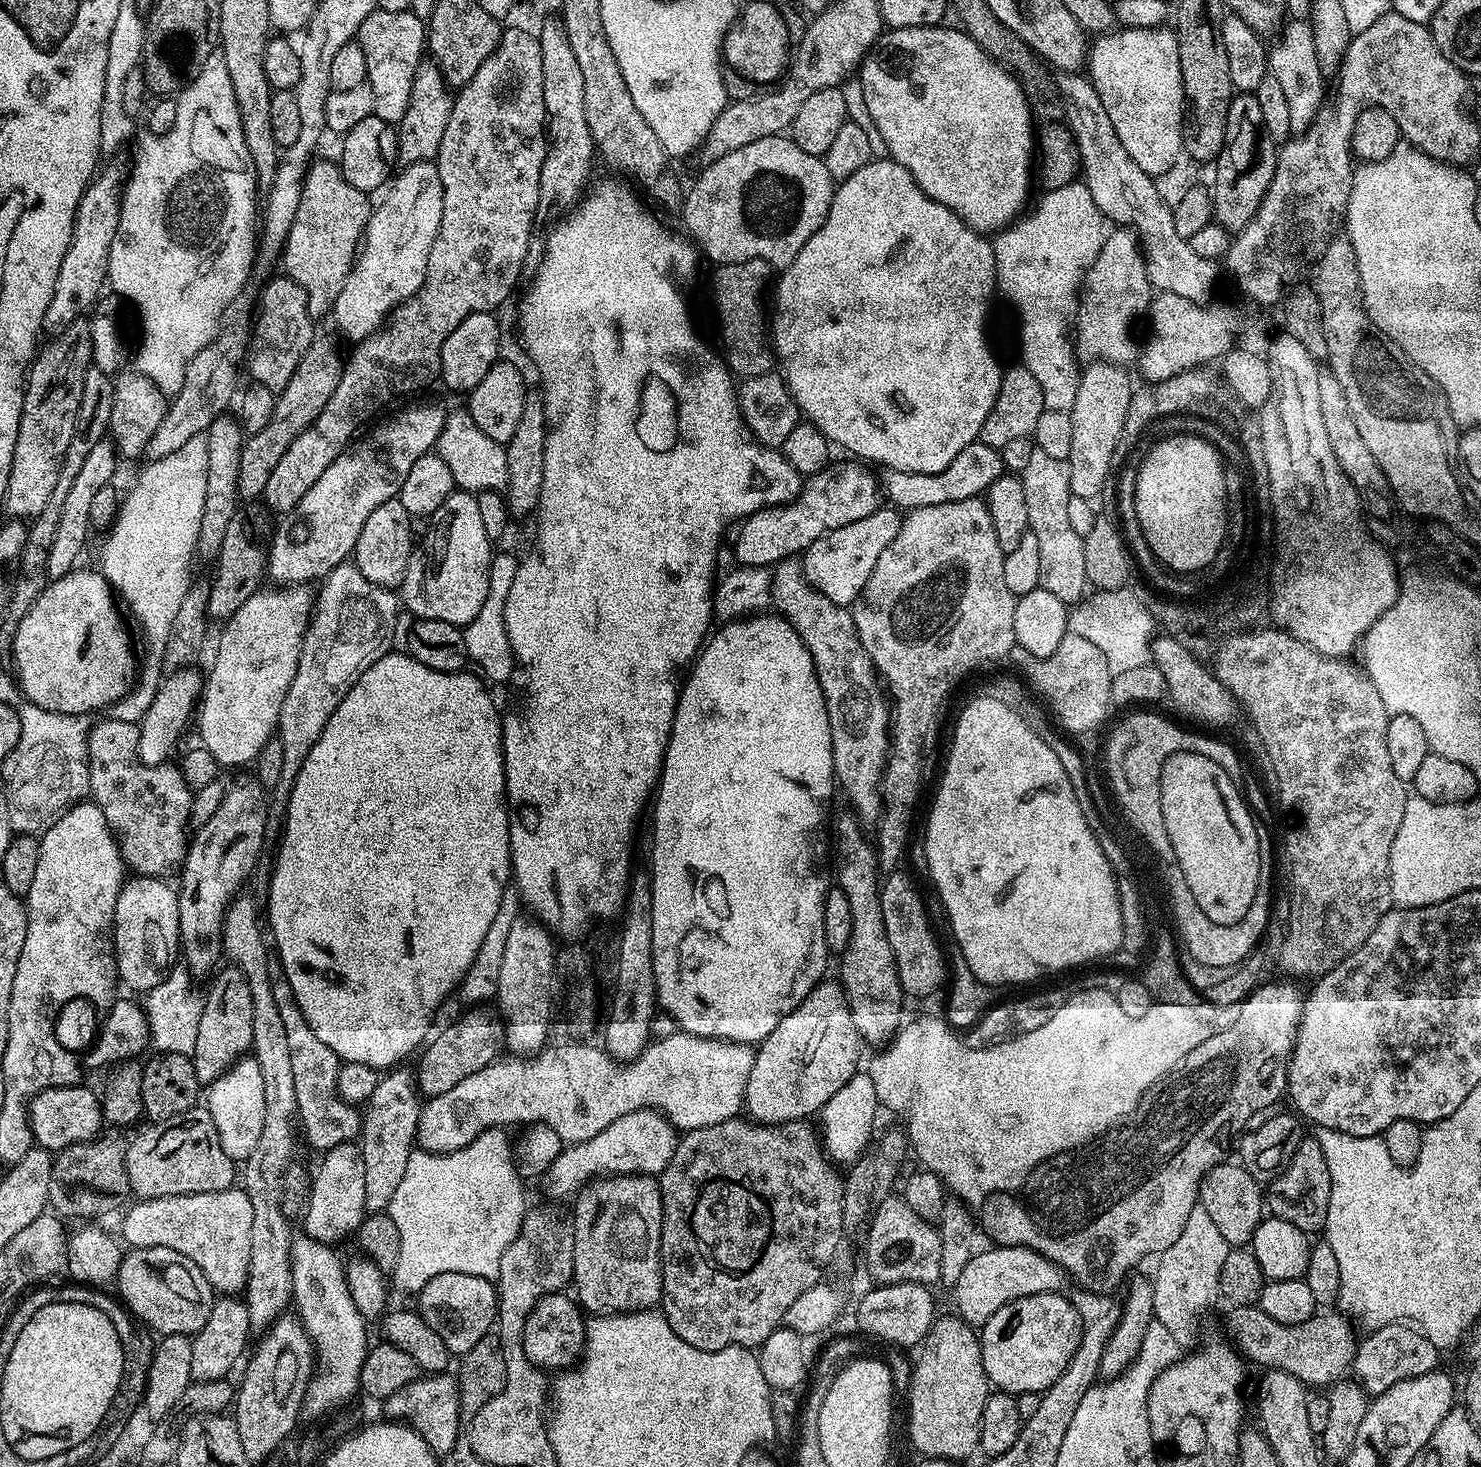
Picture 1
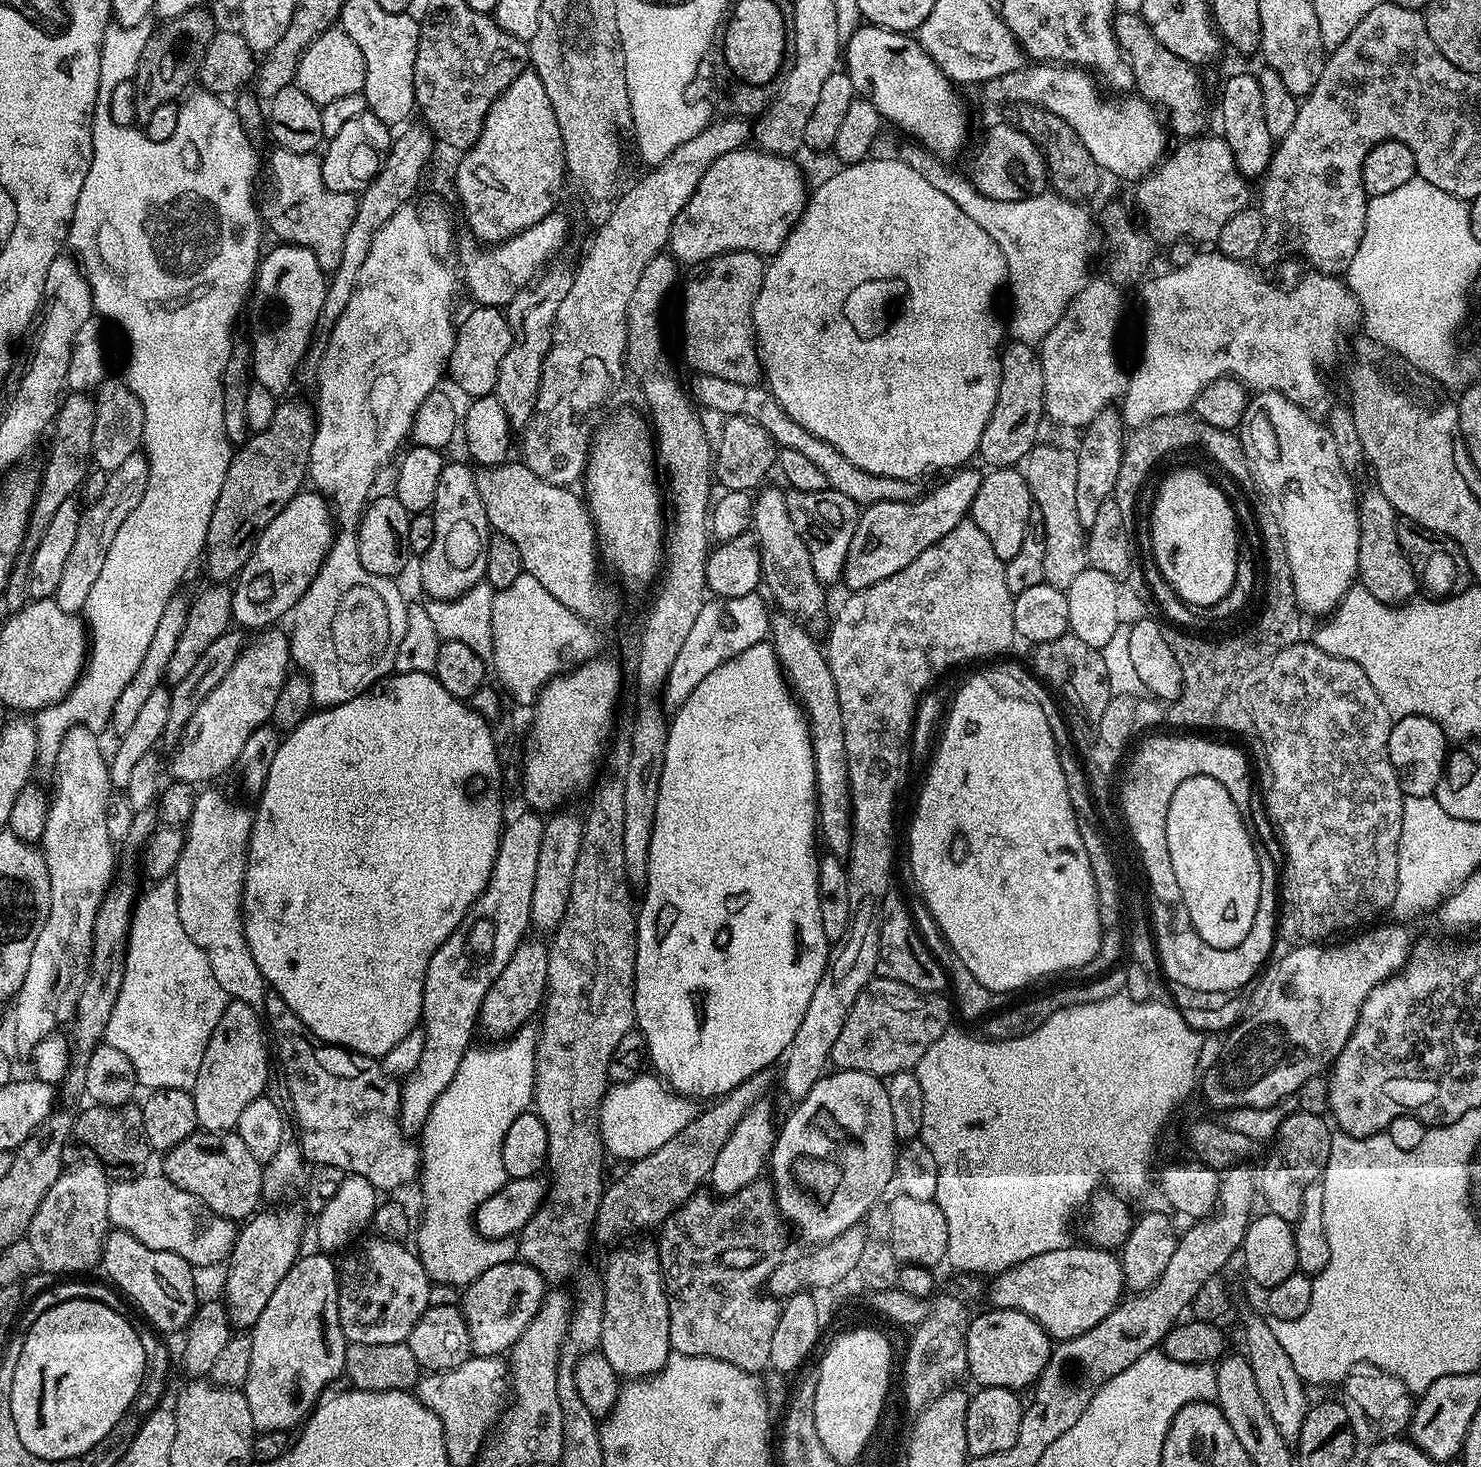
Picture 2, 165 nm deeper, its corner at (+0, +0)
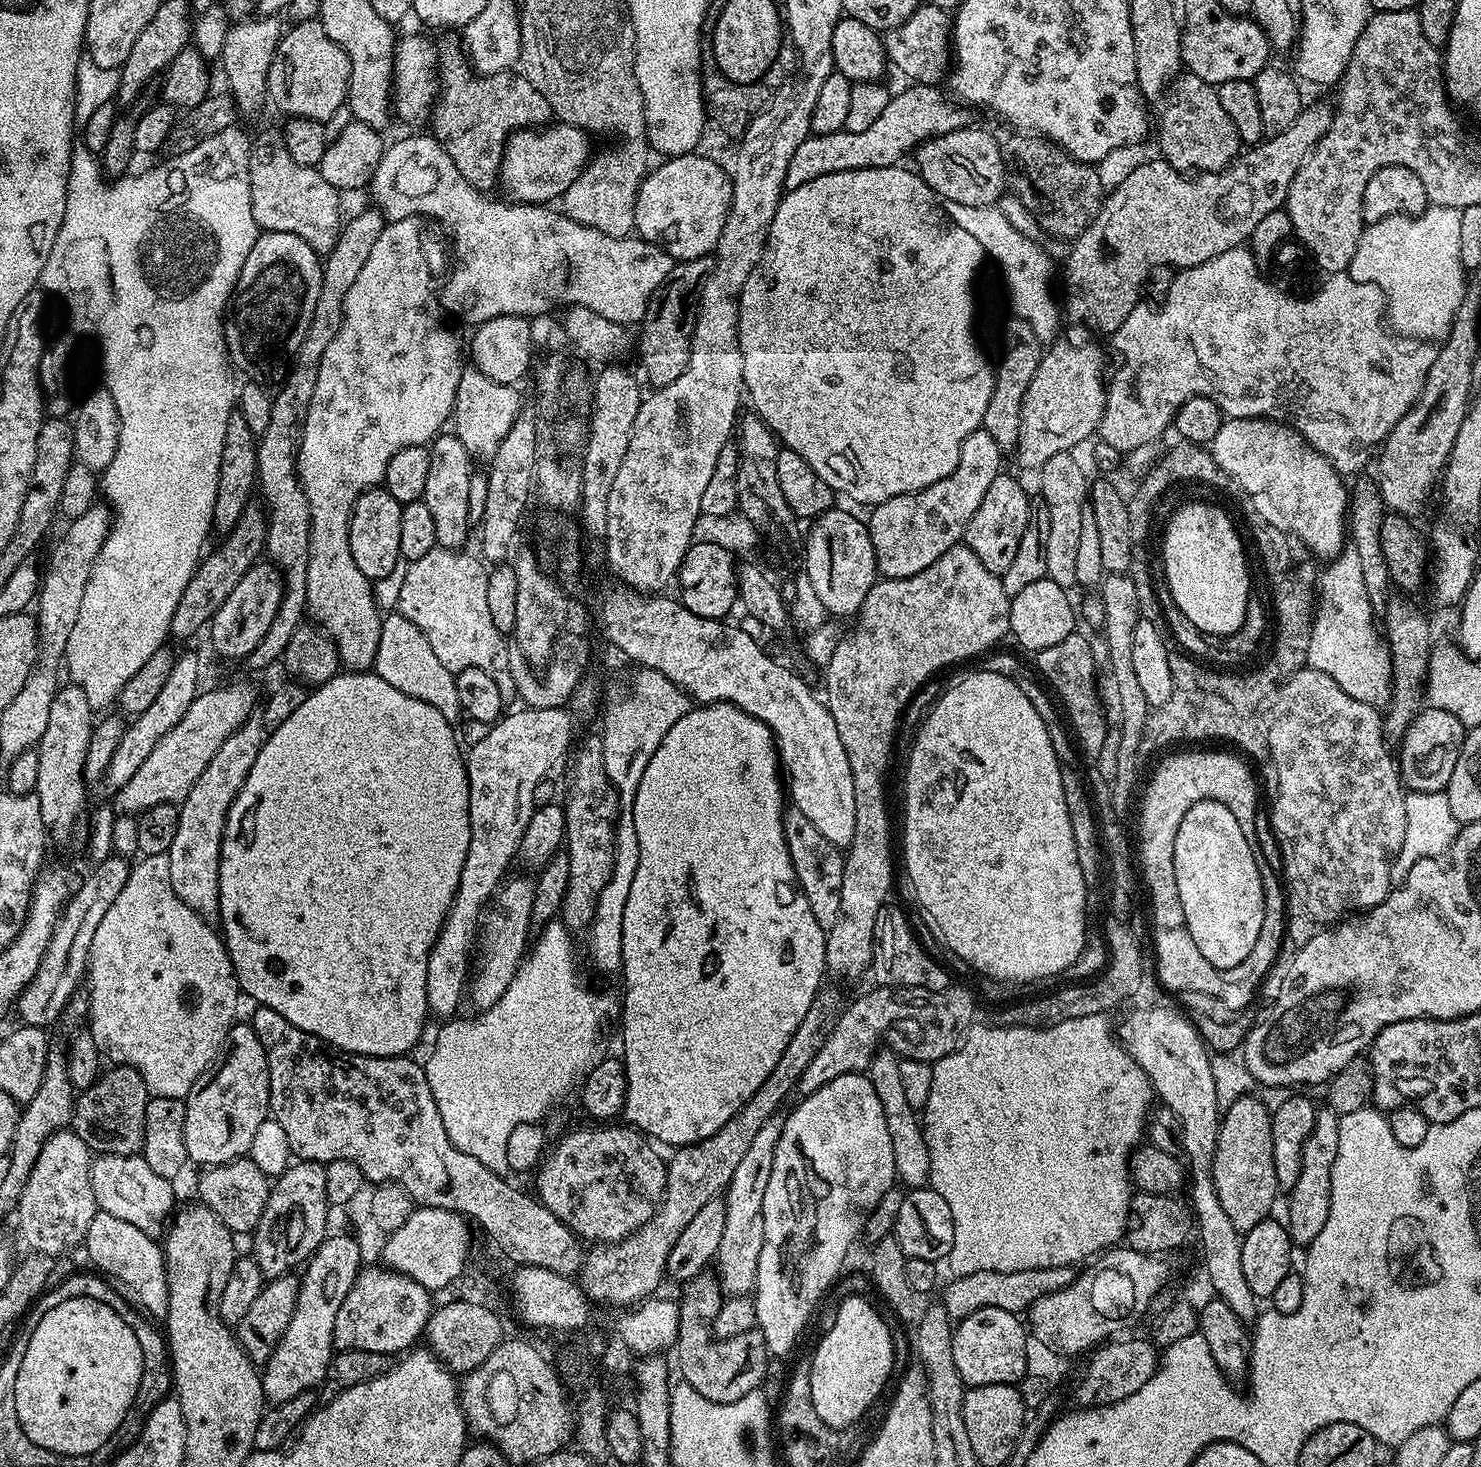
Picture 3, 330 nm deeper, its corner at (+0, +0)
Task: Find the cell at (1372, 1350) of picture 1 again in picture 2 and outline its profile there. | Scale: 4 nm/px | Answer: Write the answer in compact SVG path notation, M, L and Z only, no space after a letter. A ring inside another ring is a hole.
M1360 1363L1351 1369L1347 1378L1343 1380L1340 1386L1343 1396L1340 1397L1344 1407L1347 1410L1348 1420L1351 1422L1352 1432L1355 1434L1357 1441L1365 1444L1379 1443L1381 1440L1393 1439L1400 1432L1409 1427L1411 1423L1412 1410L1414 1407L1411 1395L1400 1387L1397 1377L1391 1377L1381 1371L1380 1368L1373 1364Z

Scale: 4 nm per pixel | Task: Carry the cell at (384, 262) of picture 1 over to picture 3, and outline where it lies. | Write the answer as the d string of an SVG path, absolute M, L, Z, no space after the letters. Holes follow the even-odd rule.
M411 216L410 218L402 218L401 220L394 220L385 223L382 234L378 234L378 242L374 242L374 250L370 250L370 258L366 258L366 266L362 266L362 274L358 274L358 282L354 282L354 286L350 286L350 294L346 294L346 302L344 303L344 317L340 323L340 329L338 334L334 334L334 342L330 342L330 346L326 346L326 354L322 354L322 362L318 366L318 382L314 386L314 398L310 398L310 410L306 414L306 426L304 427L304 437L300 443L300 453L296 455L296 471L300 478L300 483L308 499L310 505L310 542L308 543L308 569L306 570L306 598L308 599L308 611L307 615L311 617L313 621L322 629L324 633L334 641L336 649L340 655L340 663L345 669L354 672L366 672L369 671L376 663L376 655L378 654L378 642L382 638L382 628L384 626L384 616L382 615L382 609L376 604L375 594L373 592L373 581L366 578L366 574L362 574L362 570L358 570L358 566L354 566L354 554L350 554L350 518L352 517L352 508L358 502L360 495L365 492L367 488L377 487L383 481L384 475L386 474L386 466L390 462L390 458L394 458L394 454L398 454L398 450L406 450L410 446L418 446L419 444L427 445L429 442L436 439L437 436L441 435L444 423L449 423L450 417L453 415L456 406L456 391L458 390L458 382L460 381L460 373L462 371L462 363L460 364L460 340L451 332L450 329L444 325L445 317L442 315L442 309L438 303L438 294L432 290L432 276L428 273L428 260L424 257L424 246L420 242L420 224L421 221L417 217Z

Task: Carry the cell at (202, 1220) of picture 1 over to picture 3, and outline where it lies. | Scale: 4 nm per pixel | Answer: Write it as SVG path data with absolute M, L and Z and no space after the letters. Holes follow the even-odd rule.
M97 1155L92 1161L90 1182L94 1186L94 1198L99 1211L114 1214L114 1218L122 1218L122 1222L130 1222L130 1226L138 1226L138 1230L147 1236L160 1238L165 1235L177 1207L176 1192L172 1189L174 1184L162 1178L162 1174L154 1174L143 1155Z

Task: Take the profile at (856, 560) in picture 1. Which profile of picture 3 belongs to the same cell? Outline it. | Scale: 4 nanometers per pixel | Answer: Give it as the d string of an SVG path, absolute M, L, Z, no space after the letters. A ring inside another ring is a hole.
M983 430L972 432L966 438L966 442L962 442L962 454L958 458L958 466L946 478L917 492L895 496L886 502L875 505L871 509L872 517L867 517L866 523L870 542L874 546L877 573L886 580L910 578L914 574L926 570L926 566L938 562L938 558L942 558L942 554L946 554L946 550L961 543L966 526L970 522L970 518L974 518L974 510L978 510L990 482L994 482L994 478L998 478L1002 474L1000 459L1002 459L1000 447L998 442L994 442L994 438L990 438L990 434L986 434Z

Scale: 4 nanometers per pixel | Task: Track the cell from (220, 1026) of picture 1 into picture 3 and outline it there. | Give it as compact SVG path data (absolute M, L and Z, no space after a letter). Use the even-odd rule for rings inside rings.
M233 1023L226 1034L214 1071L201 1076L184 1100L186 1154L193 1165L229 1164L232 1160L247 1157L258 1126L270 1116L268 1049L262 1046L251 1023L240 1023Z

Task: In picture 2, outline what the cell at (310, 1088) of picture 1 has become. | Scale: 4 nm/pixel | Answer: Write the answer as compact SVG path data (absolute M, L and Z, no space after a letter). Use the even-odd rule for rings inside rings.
M271 990L265 991L264 993L262 1016L266 1021L266 1032L270 1037L271 1047L274 1049L275 1063L276 1060L280 1063L280 1076L284 1079L285 1090L288 1091L288 1104L292 1107L293 1118L296 1119L296 1133L294 1133L294 1136L299 1143L301 1157L303 1157L307 1163L309 1160L312 1166L325 1164L326 1166L337 1167L338 1170L344 1174L366 1178L377 1190L383 1190L383 1188L400 1188L403 1184L410 1183L411 1180L413 1183L420 1175L420 1149L415 1143L412 1145L410 1141L404 1140L403 1134L405 1135L405 1133L402 1131L402 1125L399 1121L401 1085L397 1083L393 1077L383 1071L381 1068L381 1061L371 1056L353 1054L349 1052L347 1048L342 1048L338 1044L324 1043L323 1040L317 1038L317 1036L304 1025L302 1018L298 1018L294 1014L294 1010L290 1010L290 1006L286 1006L284 999Z

